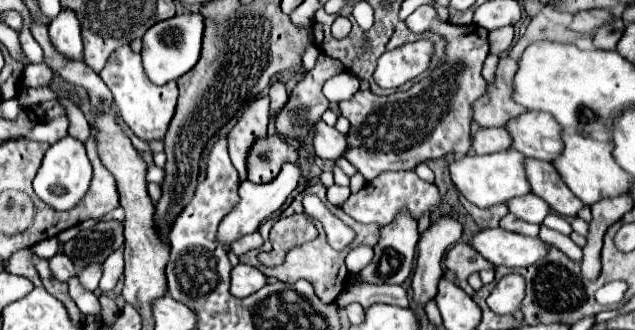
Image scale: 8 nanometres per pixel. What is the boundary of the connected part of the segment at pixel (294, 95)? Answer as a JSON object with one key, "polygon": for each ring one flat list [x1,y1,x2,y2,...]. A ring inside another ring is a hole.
{"polygon":[[321,54,317,58,315,68,309,70,307,76,293,88,293,92,289,96,289,102,283,106,283,110,275,118,275,128,277,128,279,136,291,138,291,140,299,140,299,142,303,142,309,136,309,132,313,130,313,126,321,120,323,112,329,108,329,100,323,96,321,88,327,82,327,78,331,78,331,76,335,76,339,72,345,72,345,66,339,60,335,60,335,58,327,56,327,54]]}

